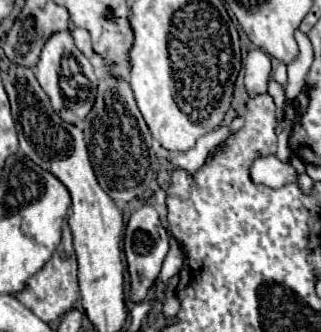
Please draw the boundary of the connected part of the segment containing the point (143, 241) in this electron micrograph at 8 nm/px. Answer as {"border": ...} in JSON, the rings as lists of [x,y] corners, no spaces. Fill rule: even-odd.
{"border":[[[150,203],[142,205],[130,215],[130,221],[126,225],[126,235],[124,235],[124,255],[126,255],[128,273],[130,273],[130,301],[132,303],[144,303],[148,299],[148,291],[152,289],[156,277],[160,275],[160,267],[168,251],[170,251],[170,241],[168,241],[166,229],[160,223],[158,211]]]}

